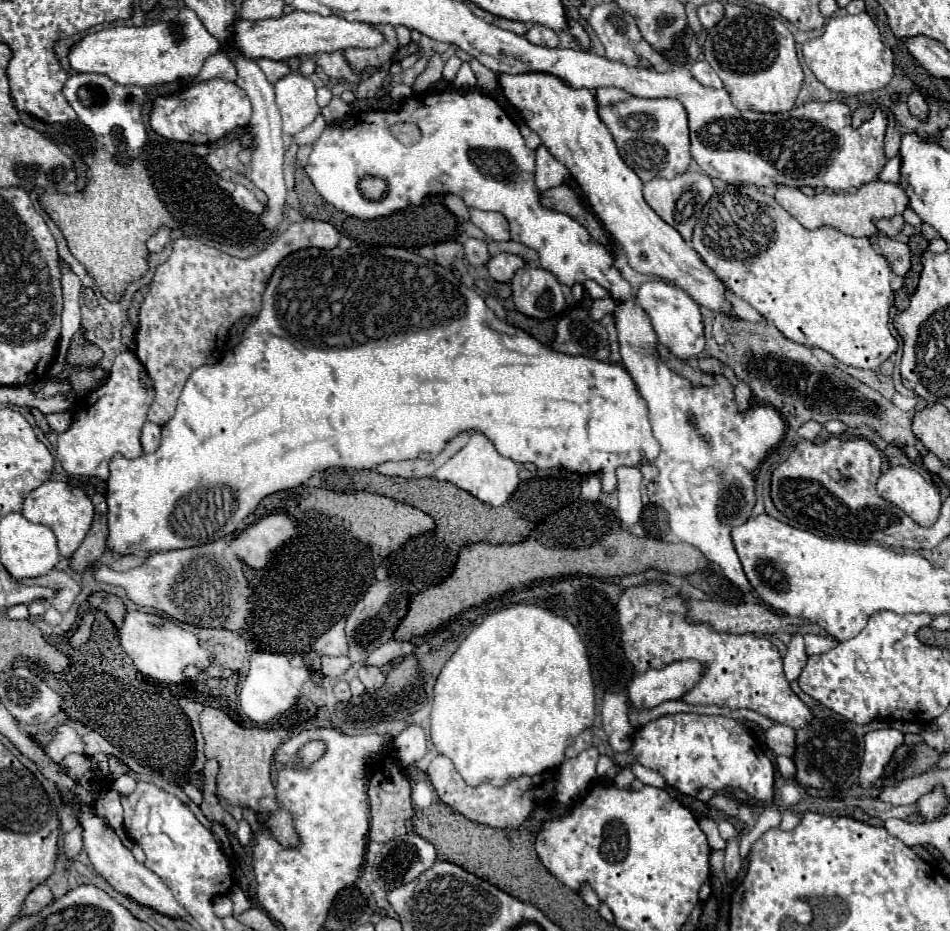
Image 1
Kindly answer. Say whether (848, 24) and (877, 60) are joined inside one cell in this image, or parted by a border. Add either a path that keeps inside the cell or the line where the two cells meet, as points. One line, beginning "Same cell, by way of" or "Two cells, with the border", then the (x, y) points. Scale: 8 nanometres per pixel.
Same cell, by way of (854, 41)

